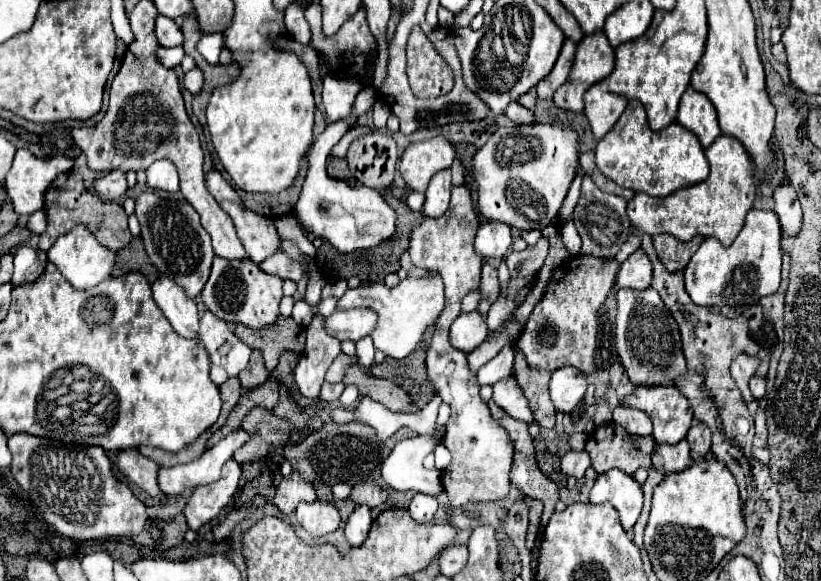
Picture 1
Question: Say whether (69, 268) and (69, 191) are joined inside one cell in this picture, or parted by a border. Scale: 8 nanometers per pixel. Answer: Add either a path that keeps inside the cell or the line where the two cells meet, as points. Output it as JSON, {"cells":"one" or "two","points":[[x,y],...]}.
{"cells":"two","points":[[47,251],[58,238],[72,230],[74,226],[85,224],[103,245],[117,253]]}

